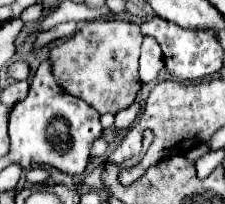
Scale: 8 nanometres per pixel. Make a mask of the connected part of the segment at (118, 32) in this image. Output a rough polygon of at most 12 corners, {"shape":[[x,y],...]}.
{"shape":[[85,23],[49,51],[63,91],[99,115],[133,103],[145,35]]}

